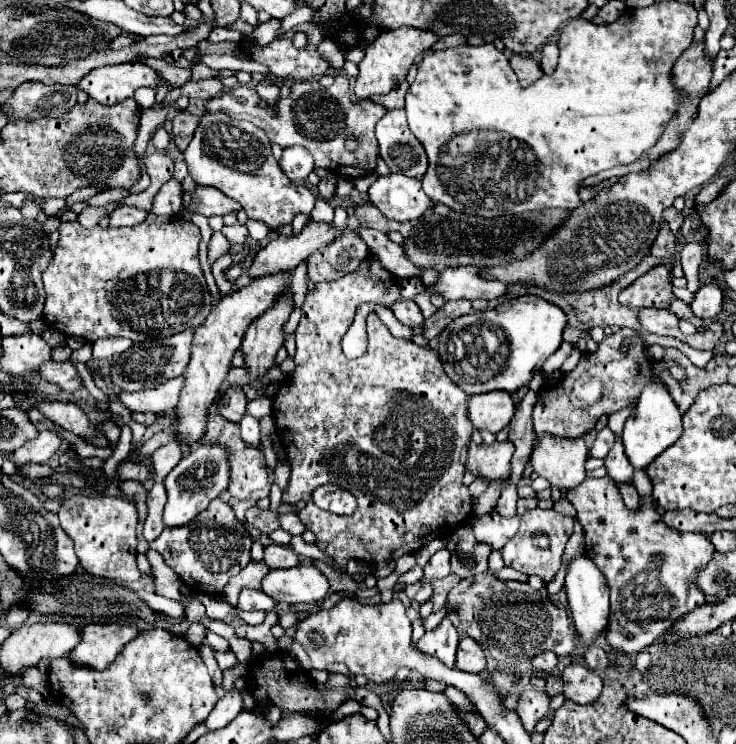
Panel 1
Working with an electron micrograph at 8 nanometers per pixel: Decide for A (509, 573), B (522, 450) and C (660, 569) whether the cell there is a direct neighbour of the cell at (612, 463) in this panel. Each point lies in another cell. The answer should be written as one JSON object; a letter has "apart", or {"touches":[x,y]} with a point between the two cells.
{"A":"apart","B":"apart","C":{"touches":[612,479]}}

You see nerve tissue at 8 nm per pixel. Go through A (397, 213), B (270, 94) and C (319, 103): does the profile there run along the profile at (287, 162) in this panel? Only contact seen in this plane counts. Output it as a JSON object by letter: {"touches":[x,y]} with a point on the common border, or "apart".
{"A":"apart","B":"apart","C":{"touches":[304,148]}}

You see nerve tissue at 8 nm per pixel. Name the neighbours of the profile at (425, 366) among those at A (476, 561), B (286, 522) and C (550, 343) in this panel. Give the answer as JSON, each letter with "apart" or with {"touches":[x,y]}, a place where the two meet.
{"A":{"touches":[461,523]},"B":{"touches":[302,521]},"C":{"touches":[447,376]}}

